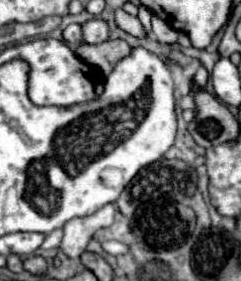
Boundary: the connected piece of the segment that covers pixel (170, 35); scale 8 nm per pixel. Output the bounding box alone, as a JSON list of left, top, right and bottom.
[152,16,178,44]

